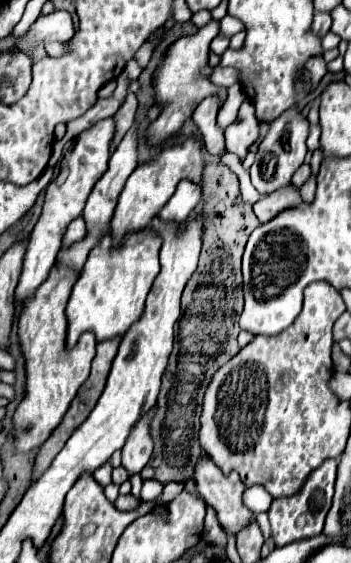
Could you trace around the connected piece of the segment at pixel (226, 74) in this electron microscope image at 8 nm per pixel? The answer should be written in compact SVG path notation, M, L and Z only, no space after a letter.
M222 68L222 70L214 70L212 78L210 78L216 86L224 86L224 88L230 88L232 84L238 82L238 70L234 68Z

